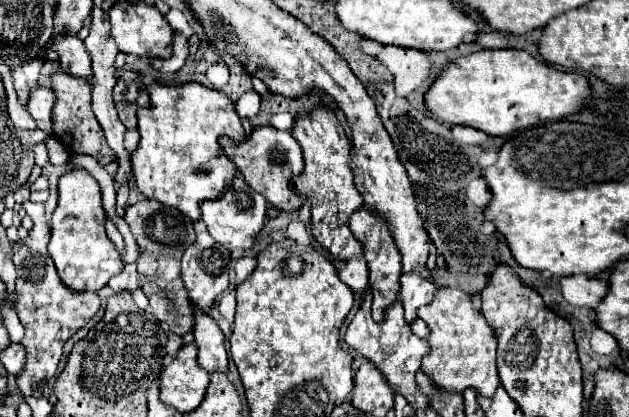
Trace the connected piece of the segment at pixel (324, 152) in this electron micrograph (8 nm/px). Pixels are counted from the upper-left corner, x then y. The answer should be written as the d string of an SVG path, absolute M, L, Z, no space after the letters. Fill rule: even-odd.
M319 107L309 115L297 119L293 137L303 149L305 169L301 177L293 181L293 191L311 203L311 233L335 259L349 261L361 255L361 243L353 239L349 229L349 217L363 207L363 199L353 183L353 173L349 169L351 143L337 121L335 113Z

